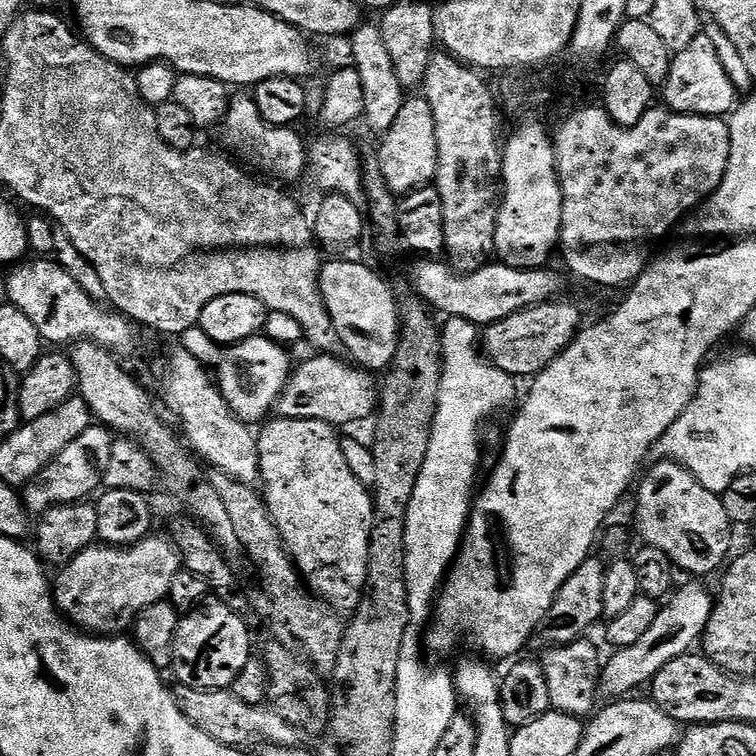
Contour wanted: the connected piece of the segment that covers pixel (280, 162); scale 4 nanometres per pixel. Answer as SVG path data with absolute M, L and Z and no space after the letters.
M233 95L228 101L228 113L223 124L219 125L218 133L220 132L221 138L224 139L223 147L233 157L243 161L249 169L273 181L284 182L280 180L298 179L303 174L304 168L306 172L310 164L309 149L306 144L304 148L304 140L295 132L296 130L292 126L266 123L251 95Z

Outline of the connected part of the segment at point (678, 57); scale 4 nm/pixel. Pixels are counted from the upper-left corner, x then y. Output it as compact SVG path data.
M703 34L694 38L694 42L690 42L690 46L686 46L686 50L677 52L672 56L670 74L666 83L662 85L662 92L664 92L663 107L669 108L671 112L681 112L687 116L718 116L724 118L731 113L738 103L736 87L730 82L730 78L726 78L726 70L722 70L722 61L718 59L718 50L714 50L710 38L706 38Z

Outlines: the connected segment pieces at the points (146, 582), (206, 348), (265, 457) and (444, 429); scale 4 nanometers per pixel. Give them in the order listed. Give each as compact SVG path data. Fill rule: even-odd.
M149 534L143 540L131 546L117 546L97 542L91 544L82 554L78 554L69 564L63 565L54 576L54 595L56 609L69 624L81 632L97 636L114 636L124 634L136 621L136 616L146 610L146 606L154 606L154 602L168 599L170 582L174 582L174 574L182 571L180 551L167 535Z
M197 326L183 332L178 337L178 344L214 373L214 383L222 398L234 415L249 426L255 425L255 420L263 421L275 409L280 391L294 371L294 360L288 357L289 349L263 334L251 336L237 344L222 345L213 342L210 334Z
M285 416L272 418L263 425L264 429L259 429L256 445L258 446L258 462L262 465L260 469L259 483L264 484L262 495L265 504L268 505L268 512L272 515L274 526L278 526L278 534L284 539L284 545L288 547L288 553L296 564L296 570L306 581L307 587L325 604L331 606L337 613L355 613L360 607L360 602L364 598L366 591L366 578L368 577L368 559L370 558L370 534L372 533L372 498L373 493L358 478L354 478L354 470L346 466L346 454L342 454L340 445L341 437L336 436L337 429L324 420L291 420Z
M445 319L440 330L440 345L444 355L444 368L440 371L438 410L430 434L430 450L426 450L422 486L414 490L414 498L410 498L410 510L406 514L404 578L408 618L413 625L427 625L433 619L438 607L438 593L444 586L449 568L455 564L456 556L460 553L474 503L472 483L475 482L476 471L480 468L480 420L517 403L517 381L487 360L482 351L482 332L477 325L471 324L469 320Z

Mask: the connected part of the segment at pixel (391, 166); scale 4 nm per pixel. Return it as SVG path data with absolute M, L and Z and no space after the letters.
M416 94L405 99L394 126L379 137L378 151L382 162L382 174L386 177L386 186L397 194L407 194L419 188L429 187L436 179L438 170L438 137L434 130L434 110L423 95Z

